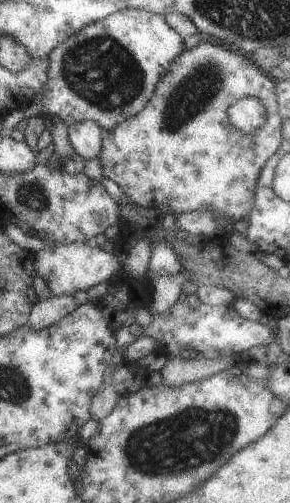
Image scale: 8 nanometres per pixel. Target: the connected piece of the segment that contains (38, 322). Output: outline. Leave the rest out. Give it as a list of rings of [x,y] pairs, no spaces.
[[[53,295],[43,302],[37,301],[32,306],[26,326],[36,331],[49,328],[79,305],[72,295]]]

